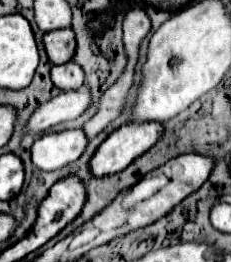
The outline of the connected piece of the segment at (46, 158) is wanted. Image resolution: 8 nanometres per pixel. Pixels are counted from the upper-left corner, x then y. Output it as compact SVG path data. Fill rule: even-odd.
M67 129L59 133L47 133L41 139L37 139L31 147L31 159L37 169L43 171L55 171L65 167L67 163L77 161L89 139L85 131L81 129Z

